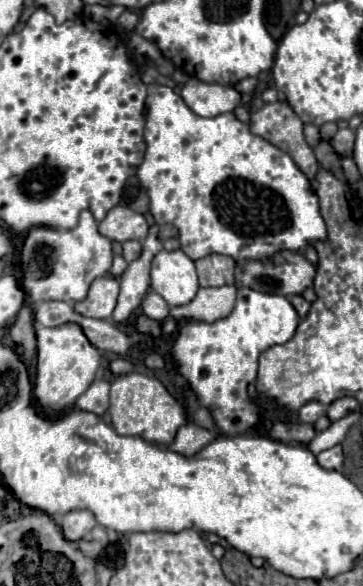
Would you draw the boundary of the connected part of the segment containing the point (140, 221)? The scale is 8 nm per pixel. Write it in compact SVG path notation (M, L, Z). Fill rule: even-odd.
M115 206L99 222L99 232L105 238L123 244L127 240L145 240L149 226L143 214L133 212L129 206Z

